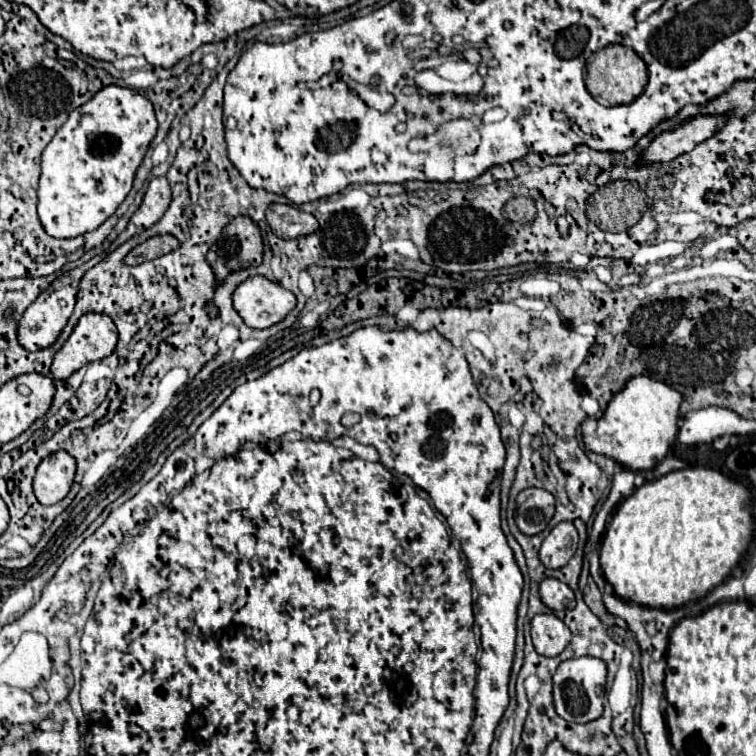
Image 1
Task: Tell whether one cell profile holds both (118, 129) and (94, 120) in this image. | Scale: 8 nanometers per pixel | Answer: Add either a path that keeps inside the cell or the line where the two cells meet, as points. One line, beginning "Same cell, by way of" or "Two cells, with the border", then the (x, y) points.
Same cell, by way of (107, 120)

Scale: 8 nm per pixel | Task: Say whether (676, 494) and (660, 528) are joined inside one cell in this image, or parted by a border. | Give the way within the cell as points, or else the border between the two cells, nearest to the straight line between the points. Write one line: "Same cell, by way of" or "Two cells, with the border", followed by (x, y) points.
Same cell, by way of (662, 510)

